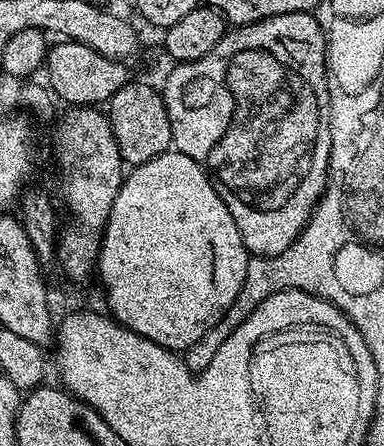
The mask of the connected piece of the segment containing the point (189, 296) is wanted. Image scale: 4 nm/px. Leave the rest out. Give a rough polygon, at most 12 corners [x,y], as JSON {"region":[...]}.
{"region":[[182,151],[124,176],[101,237],[107,311],[184,353],[249,252]]}

